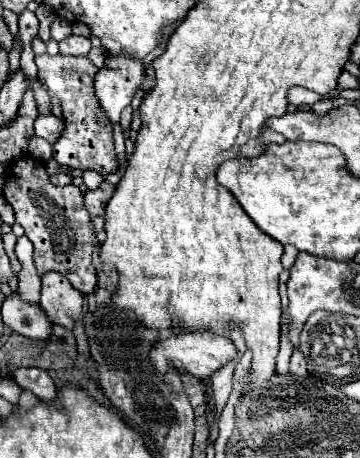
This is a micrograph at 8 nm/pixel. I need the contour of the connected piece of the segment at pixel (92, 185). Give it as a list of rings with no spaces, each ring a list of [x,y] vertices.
[[[93,170],[84,171],[82,179],[89,190],[95,190],[104,181],[102,175]]]

